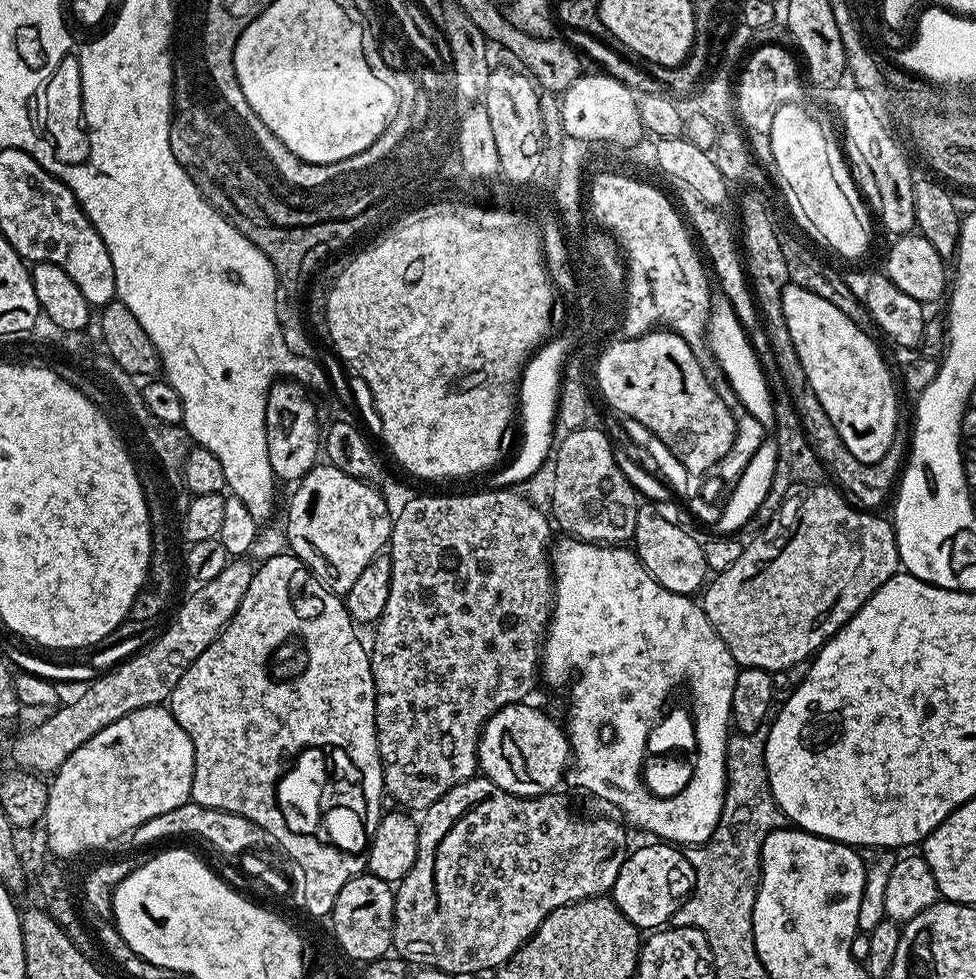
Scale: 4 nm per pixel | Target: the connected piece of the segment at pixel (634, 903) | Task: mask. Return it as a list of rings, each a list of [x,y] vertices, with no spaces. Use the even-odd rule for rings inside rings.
[[[648,842],[645,848],[629,851],[622,870],[614,882],[610,899],[641,930],[660,930],[671,921],[673,914],[688,899],[696,885],[696,875],[687,855],[668,842]]]

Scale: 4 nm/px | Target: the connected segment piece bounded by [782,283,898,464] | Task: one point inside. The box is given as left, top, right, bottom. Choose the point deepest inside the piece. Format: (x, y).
(847, 373)

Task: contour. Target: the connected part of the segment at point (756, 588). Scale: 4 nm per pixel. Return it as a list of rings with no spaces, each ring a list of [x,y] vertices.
[[[828,482],[800,486],[795,490],[797,492],[790,493],[788,500],[781,502],[780,509],[776,512],[776,517],[752,541],[749,539],[745,543],[742,558],[738,558],[738,562],[734,562],[734,566],[730,566],[730,570],[715,573],[707,581],[702,592],[702,597],[704,596],[702,607],[704,613],[708,616],[708,621],[712,623],[714,630],[722,638],[722,642],[726,642],[726,646],[732,652],[734,662],[741,669],[761,668],[768,673],[778,674],[778,672],[786,671],[787,668],[794,667],[795,664],[802,663],[801,665],[803,665],[809,658],[815,657],[816,653],[820,651],[820,647],[835,632],[839,632],[842,626],[846,626],[846,622],[850,622],[850,618],[854,618],[854,614],[875,594],[878,586],[890,582],[890,578],[901,571],[902,568],[900,563],[900,543],[896,541],[896,529],[891,519],[883,520],[882,517],[876,516],[880,514],[873,514],[871,511],[861,510],[859,507],[853,506],[846,499],[843,491],[837,490]]]

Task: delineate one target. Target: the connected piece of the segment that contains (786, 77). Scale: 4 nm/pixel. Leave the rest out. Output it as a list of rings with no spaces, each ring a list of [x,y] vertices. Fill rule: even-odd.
[[[768,44],[765,48],[758,49],[749,58],[740,80],[738,76],[734,95],[739,123],[745,124],[743,127],[749,133],[750,131],[757,132],[760,138],[767,137],[770,126],[774,122],[774,114],[778,114],[782,106],[797,103],[801,99],[800,76],[802,80],[802,72],[798,67],[797,57],[791,51],[789,52],[784,48],[779,48],[776,44]],[[796,64],[798,69],[796,69]]]

